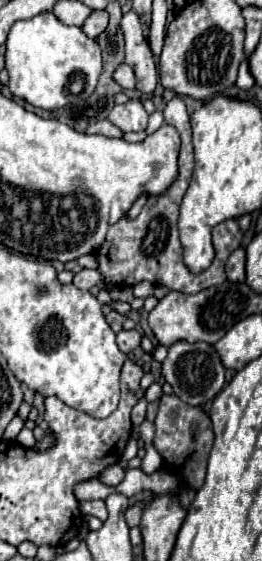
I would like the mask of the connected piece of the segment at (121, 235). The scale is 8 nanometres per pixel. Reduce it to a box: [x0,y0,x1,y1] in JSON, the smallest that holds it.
[96,112,242,294]

